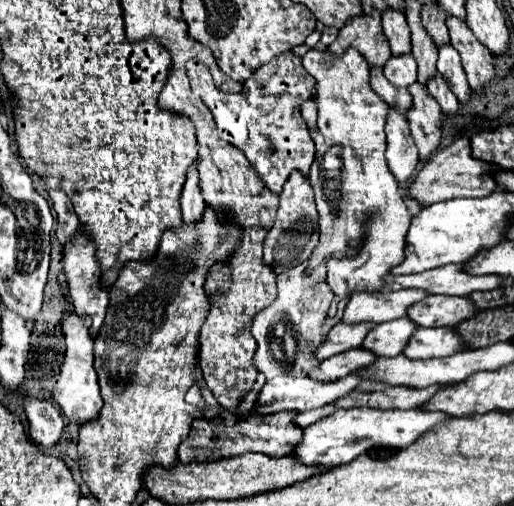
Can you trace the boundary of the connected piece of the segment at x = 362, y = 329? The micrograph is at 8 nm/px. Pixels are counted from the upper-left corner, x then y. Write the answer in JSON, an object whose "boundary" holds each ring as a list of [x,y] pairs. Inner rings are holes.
{"boundary":[[[338,322],[326,342],[316,350],[316,358],[318,360],[326,360],[334,354],[340,354],[340,352],[348,352],[352,348],[360,348],[362,346],[362,340],[366,338],[366,334],[374,328],[374,324],[344,324],[344,322]]]}

